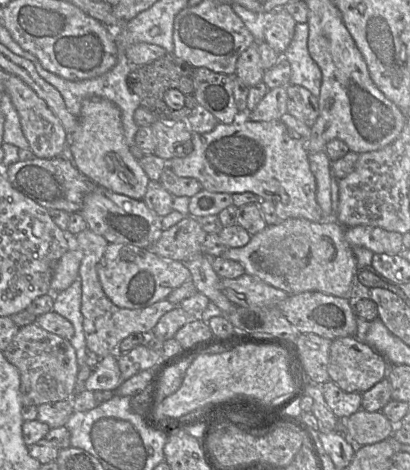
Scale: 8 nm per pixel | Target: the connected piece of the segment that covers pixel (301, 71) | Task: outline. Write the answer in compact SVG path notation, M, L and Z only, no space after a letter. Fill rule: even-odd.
M297 22L293 38L282 57L285 57L291 66L290 84L302 86L318 97L322 73L309 54L308 35L308 24Z

